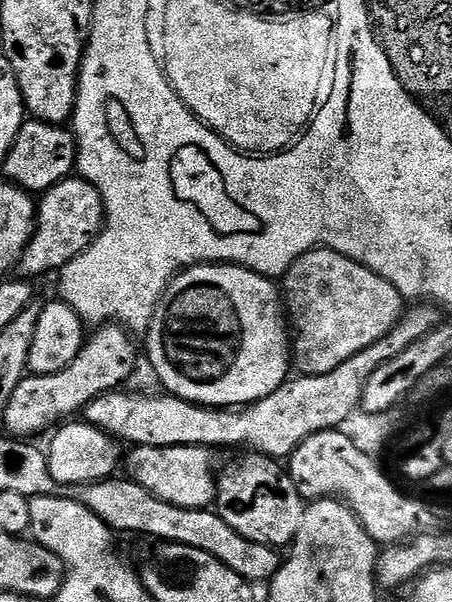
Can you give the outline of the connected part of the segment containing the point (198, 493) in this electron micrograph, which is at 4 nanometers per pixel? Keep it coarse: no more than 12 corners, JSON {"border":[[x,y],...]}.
{"border":[[132,446],[127,479],[162,502],[208,508],[218,467],[207,448]]}

